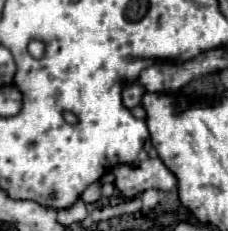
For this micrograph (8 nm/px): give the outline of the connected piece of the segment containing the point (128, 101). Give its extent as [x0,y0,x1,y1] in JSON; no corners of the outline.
[123,83,147,109]

